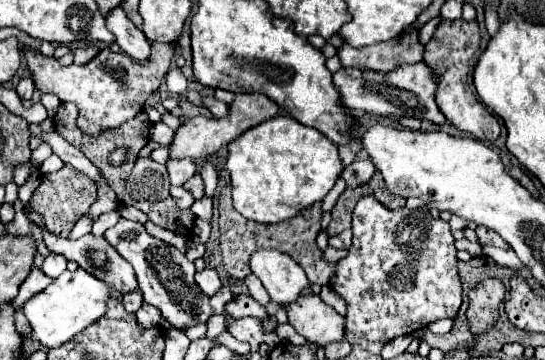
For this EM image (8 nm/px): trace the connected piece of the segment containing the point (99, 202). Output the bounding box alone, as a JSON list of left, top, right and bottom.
[89,184,119,218]

